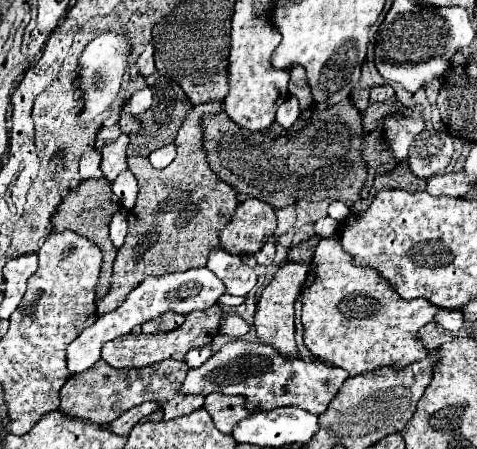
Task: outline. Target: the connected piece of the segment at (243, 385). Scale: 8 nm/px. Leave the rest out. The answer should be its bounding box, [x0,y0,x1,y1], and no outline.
[182,340,348,414]

